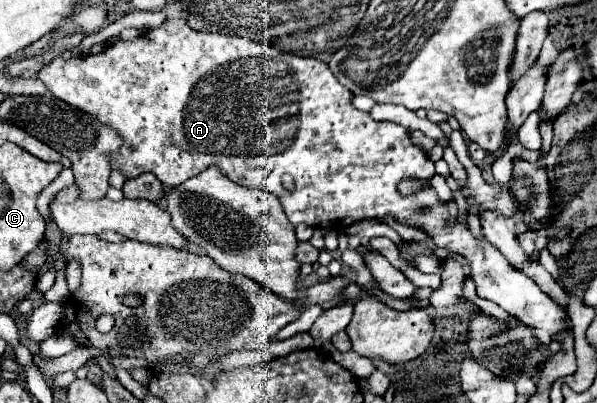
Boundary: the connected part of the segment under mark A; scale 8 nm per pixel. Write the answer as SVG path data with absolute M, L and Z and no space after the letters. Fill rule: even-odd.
M168 18L160 28L142 32L132 42L118 40L100 54L74 56L68 60L56 56L50 64L40 68L38 78L56 98L96 116L102 124L112 126L122 136L124 144L118 154L110 158L110 164L112 168L122 168L126 178L152 172L162 184L178 186L208 166L216 166L226 178L240 186L260 188L278 196L292 226L308 224L312 228L344 230L358 220L382 220L390 214L408 226L428 232L436 246L448 248L454 254L464 254L472 266L472 280L476 282L478 296L496 302L522 324L542 328L552 336L570 324L568 310L558 306L528 276L514 270L488 240L478 242L468 226L460 226L458 222L450 226L450 212L434 190L424 190L412 198L402 198L398 194L396 184L400 180L424 178L428 182L434 176L434 162L424 150L412 146L406 128L394 122L376 122L370 112L356 110L352 104L354 94L338 82L322 60L292 58L292 54L274 56L274 60L286 64L286 68L270 72L268 44L238 36L196 32L186 26L184 18ZM292 98L296 98L298 104L296 112L292 112ZM284 174L294 176L292 192L282 186ZM426 206L432 208L430 214L420 212L420 208Z

